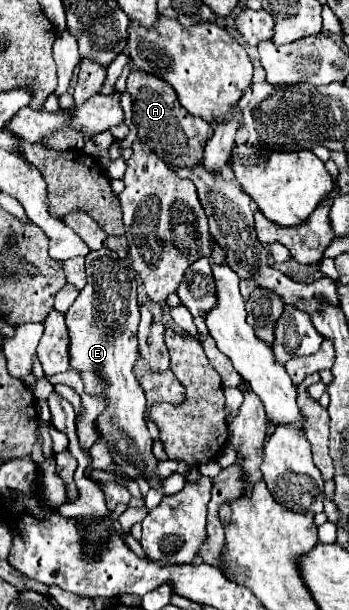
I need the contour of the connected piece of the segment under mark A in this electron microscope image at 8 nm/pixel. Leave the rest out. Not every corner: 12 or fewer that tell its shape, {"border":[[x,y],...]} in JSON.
{"border":[[132,70],[138,140],[170,168],[198,166],[214,134],[172,86]]}

